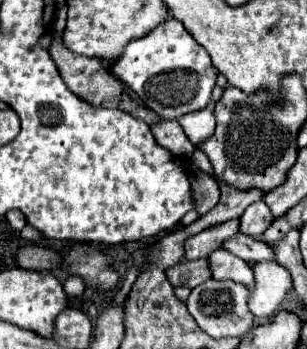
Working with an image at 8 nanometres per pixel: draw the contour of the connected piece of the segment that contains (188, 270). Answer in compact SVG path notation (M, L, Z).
M200 258L200 260L186 262L186 264L176 264L166 270L166 276L174 286L196 288L198 284L210 278L210 262L208 258Z

